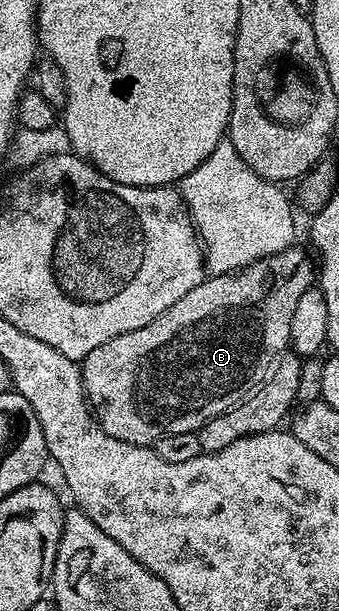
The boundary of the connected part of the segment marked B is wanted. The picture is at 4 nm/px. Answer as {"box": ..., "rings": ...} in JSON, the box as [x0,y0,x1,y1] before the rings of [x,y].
{"box":[80,245,316,447],"rings":[[[292,245],[282,252],[276,252],[275,255],[268,256],[266,259],[260,259],[250,266],[246,266],[241,270],[229,274],[215,274],[213,276],[203,277],[200,284],[196,284],[196,288],[192,288],[192,292],[188,292],[188,296],[184,296],[181,300],[176,300],[176,304],[172,304],[172,308],[168,308],[168,312],[164,312],[160,316],[156,316],[156,320],[152,320],[152,324],[144,324],[144,328],[136,328],[136,332],[124,332],[124,336],[116,336],[116,340],[108,340],[108,344],[100,344],[100,348],[95,348],[92,352],[88,352],[88,356],[81,359],[80,365],[82,368],[82,383],[84,384],[84,392],[86,393],[86,401],[92,407],[92,413],[98,420],[98,425],[101,426],[104,432],[108,432],[108,436],[112,436],[116,440],[124,440],[128,444],[138,444],[139,446],[153,447],[156,440],[160,440],[160,436],[172,436],[172,432],[197,432],[201,426],[208,424],[208,420],[218,418],[224,412],[228,412],[234,406],[238,406],[246,401],[255,390],[262,385],[266,378],[269,377],[271,370],[275,367],[275,363],[283,354],[287,353],[290,345],[290,329],[292,328],[292,315],[296,312],[296,303],[300,300],[300,296],[304,296],[304,292],[311,289],[316,282],[316,262],[313,257],[310,258],[304,251],[298,250],[297,245]]]}

